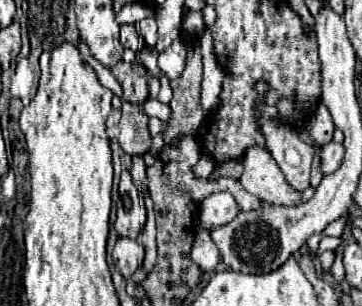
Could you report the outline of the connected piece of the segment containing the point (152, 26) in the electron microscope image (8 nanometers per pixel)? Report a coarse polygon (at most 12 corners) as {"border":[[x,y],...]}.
{"border":[[155,18],[139,22],[139,34],[147,46],[157,42],[157,22]]}

